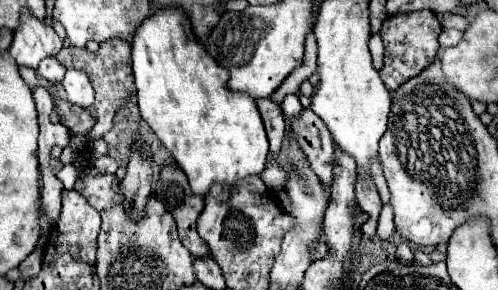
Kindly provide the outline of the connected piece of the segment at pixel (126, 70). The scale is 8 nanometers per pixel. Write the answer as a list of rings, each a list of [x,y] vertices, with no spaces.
[[[108,40],[106,44],[100,44],[100,48],[96,52],[90,52],[86,48],[74,48],[74,46],[64,46],[56,56],[54,56],[62,66],[66,66],[68,70],[70,68],[78,68],[78,70],[84,70],[94,86],[94,92],[96,92],[96,98],[94,98],[94,104],[92,104],[92,110],[94,110],[94,118],[96,118],[96,124],[92,126],[90,132],[86,134],[72,134],[70,136],[70,144],[62,150],[62,156],[60,158],[76,158],[80,154],[80,150],[96,140],[96,138],[102,138],[110,128],[112,128],[112,118],[116,114],[116,110],[126,102],[126,88],[130,88],[130,94],[134,94],[134,80],[132,80],[132,66],[130,66],[130,44],[126,40]]]

